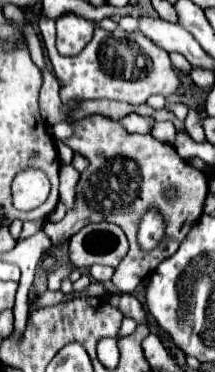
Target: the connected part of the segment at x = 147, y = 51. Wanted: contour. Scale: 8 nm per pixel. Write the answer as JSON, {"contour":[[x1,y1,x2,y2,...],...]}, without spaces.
{"contour":[[41,19,39,27,41,27,41,37,45,41,45,49,49,53,51,69,61,83,59,95,65,105,73,105,75,101,85,101,85,99,103,99,103,97,141,105,151,95,163,95,167,99,181,85,179,73,171,65,169,53,153,45,145,35,137,31,123,33,121,29,117,29,109,33,97,27,93,39,79,55,63,57,55,49,55,21]]}

